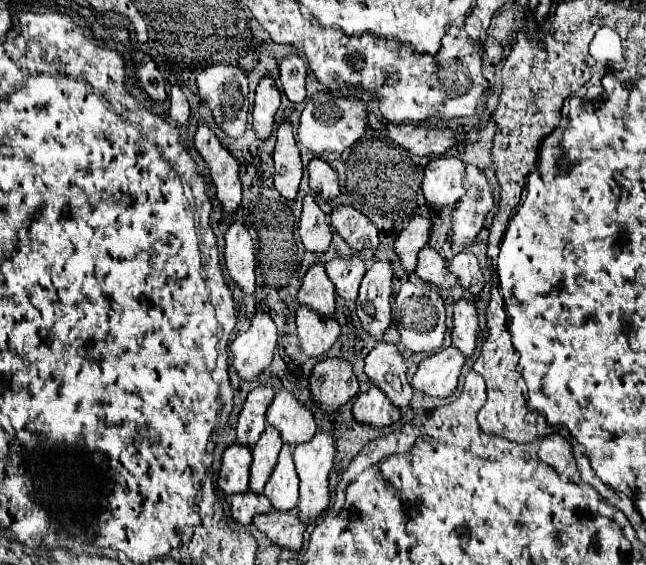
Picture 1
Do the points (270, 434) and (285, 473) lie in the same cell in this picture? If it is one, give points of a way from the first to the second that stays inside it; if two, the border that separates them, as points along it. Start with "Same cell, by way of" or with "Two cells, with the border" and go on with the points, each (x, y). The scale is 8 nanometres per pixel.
Two cells, with the border (263, 494), (264, 487), (266, 486), (266, 483), (270, 480), (270, 475), (272, 474), (274, 467), (276, 466), (277, 458), (280, 454), (283, 444)

